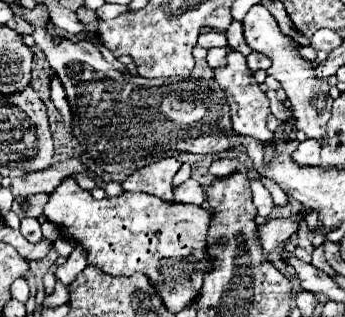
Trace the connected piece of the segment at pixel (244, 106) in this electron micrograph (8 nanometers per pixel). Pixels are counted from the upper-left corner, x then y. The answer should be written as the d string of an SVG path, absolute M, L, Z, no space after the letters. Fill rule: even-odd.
M228 49L226 53L226 65L214 69L214 81L222 87L226 93L228 105L230 105L230 119L232 119L232 129L240 133L242 137L254 137L263 142L273 139L274 133L266 127L266 117L270 113L268 109L268 97L258 89L258 83L254 81L252 71L246 65L246 57L234 49Z

